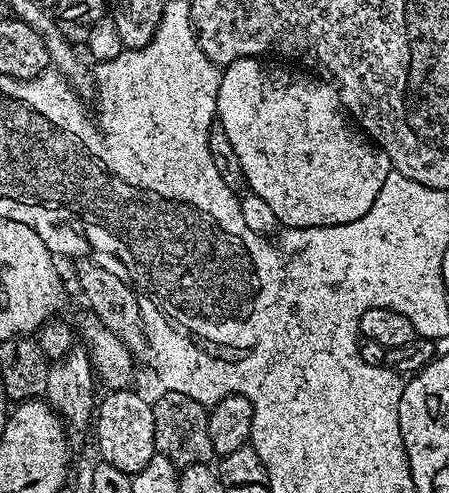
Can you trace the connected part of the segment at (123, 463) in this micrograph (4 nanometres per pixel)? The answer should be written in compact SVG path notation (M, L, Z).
M128 388L104 393L93 419L95 442L99 445L98 457L130 475L141 472L141 468L145 468L145 464L149 464L149 460L156 454L152 403L133 391Z

